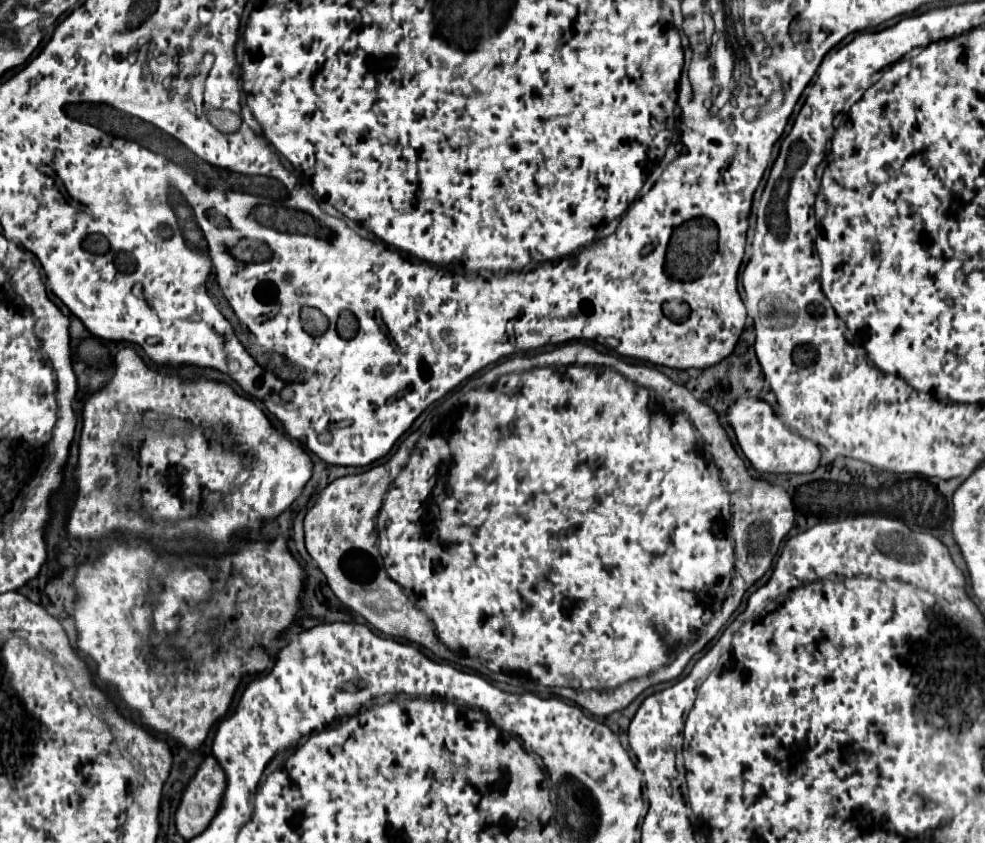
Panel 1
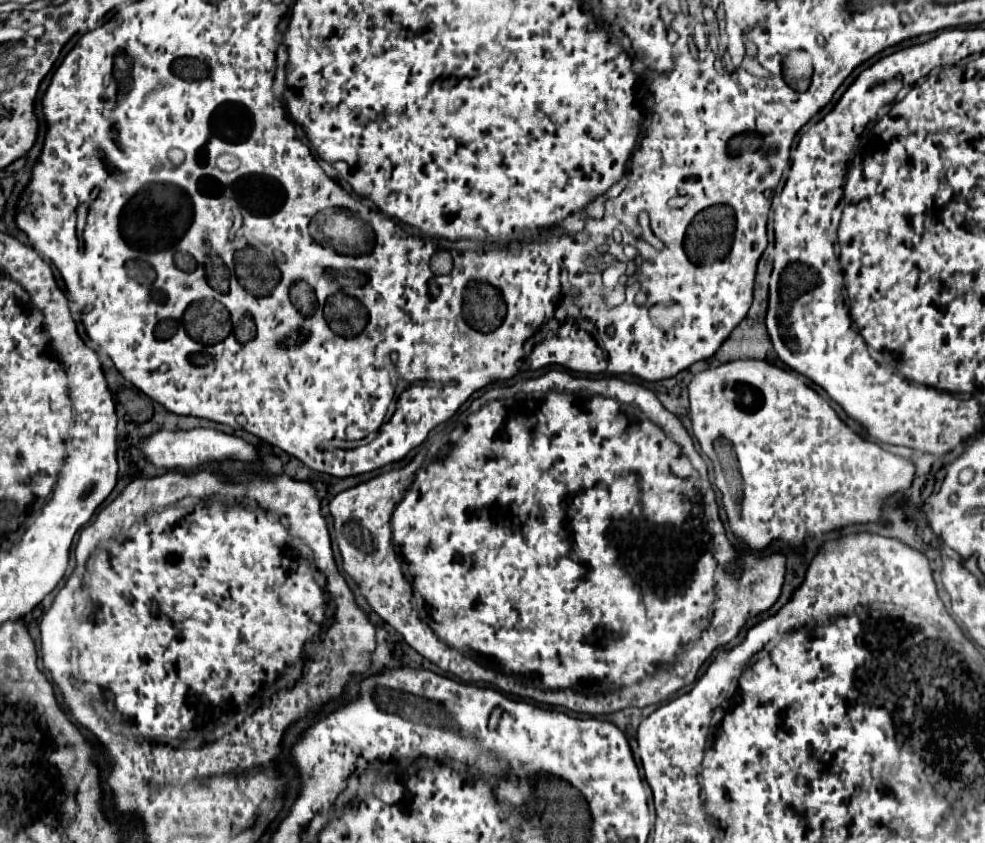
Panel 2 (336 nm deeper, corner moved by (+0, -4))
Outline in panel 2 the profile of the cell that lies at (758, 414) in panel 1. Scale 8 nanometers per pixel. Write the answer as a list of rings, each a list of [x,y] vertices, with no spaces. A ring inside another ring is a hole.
[[[734,360],[734,362],[726,362],[722,366],[716,366],[712,370],[702,370],[698,372],[690,386],[690,418],[692,418],[692,432],[700,442],[702,452],[714,462],[714,474],[716,474],[716,486],[722,492],[722,502],[732,526],[732,532],[742,538],[752,550],[764,550],[772,540],[782,540],[786,544],[790,544],[794,550],[800,550],[804,546],[804,542],[816,534],[834,530],[834,528],[842,528],[846,524],[858,524],[858,522],[876,522],[880,520],[880,506],[884,502],[886,496],[898,492],[898,490],[906,490],[912,482],[914,476],[914,466],[910,460],[904,460],[900,456],[894,456],[886,450],[882,450],[878,444],[874,442],[866,442],[862,440],[858,434],[854,434],[832,410],[832,406],[828,404],[828,400],[824,400],[812,386],[808,386],[802,378],[798,378],[792,372],[786,372],[778,366],[772,366],[768,362],[762,360]]]

